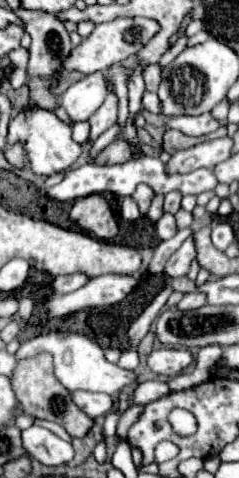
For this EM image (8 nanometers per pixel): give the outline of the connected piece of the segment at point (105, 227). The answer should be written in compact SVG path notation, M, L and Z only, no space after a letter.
M98 194L78 198L70 210L70 218L98 238L114 238L114 214L108 202Z

